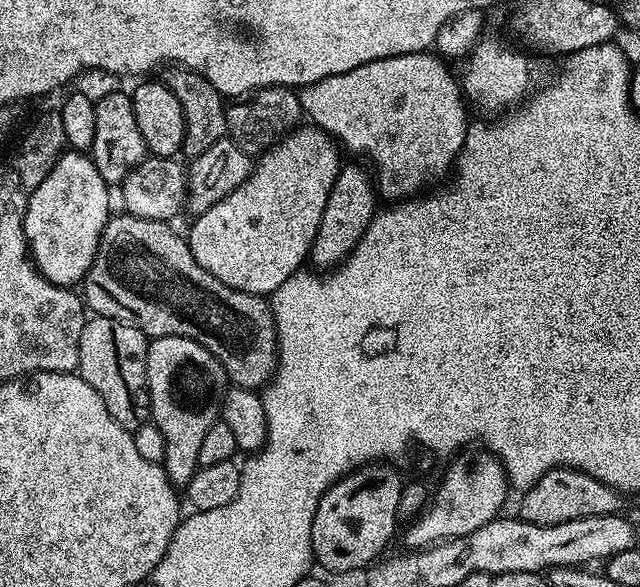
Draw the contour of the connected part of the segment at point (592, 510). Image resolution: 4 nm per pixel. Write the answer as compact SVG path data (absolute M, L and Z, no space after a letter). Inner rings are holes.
M553 467L550 473L546 473L533 487L527 488L520 499L519 518L534 525L562 525L566 521L585 519L586 517L598 517L599 515L615 515L621 510L621 492L616 488L590 477L585 471L575 471L572 467Z

